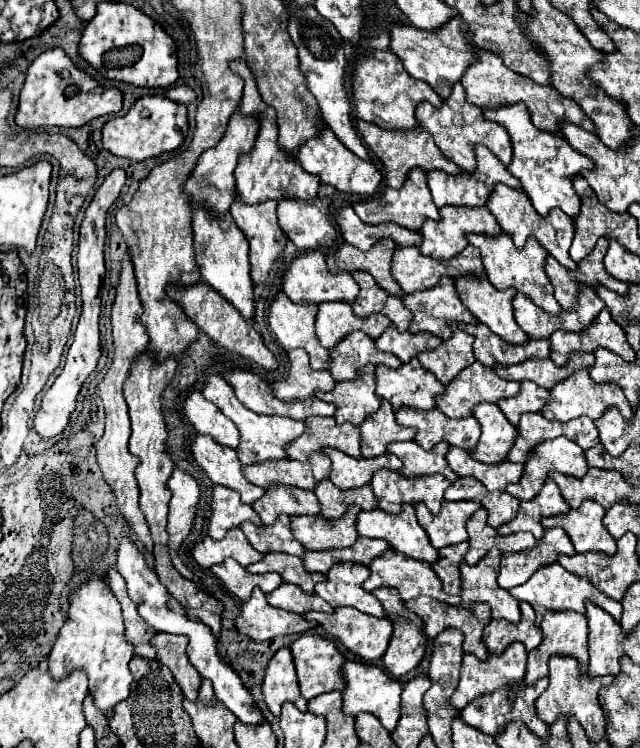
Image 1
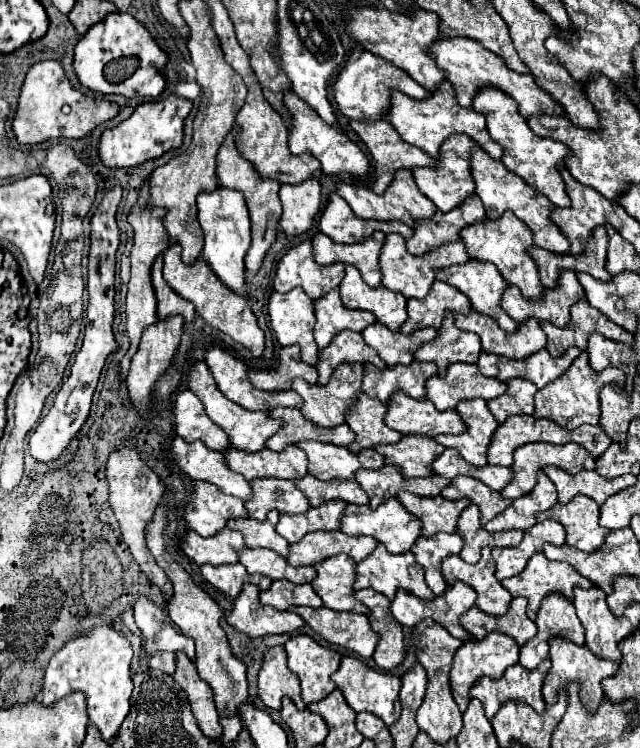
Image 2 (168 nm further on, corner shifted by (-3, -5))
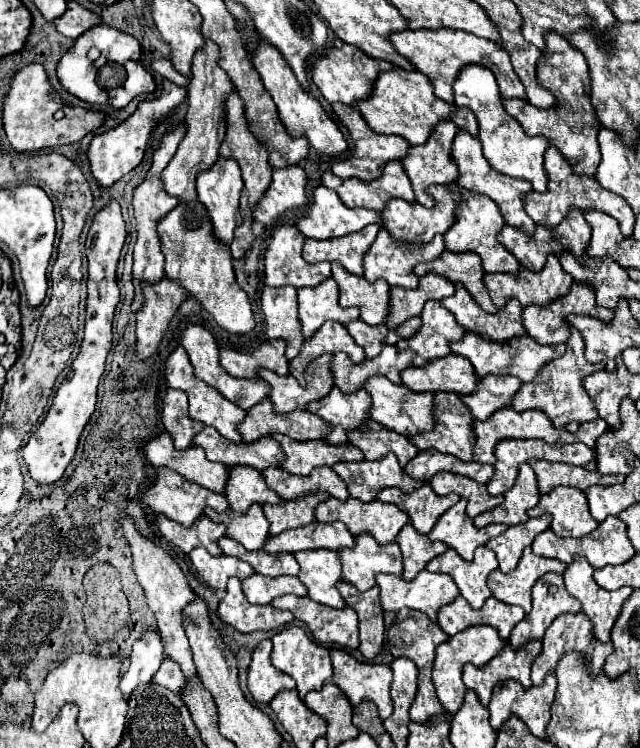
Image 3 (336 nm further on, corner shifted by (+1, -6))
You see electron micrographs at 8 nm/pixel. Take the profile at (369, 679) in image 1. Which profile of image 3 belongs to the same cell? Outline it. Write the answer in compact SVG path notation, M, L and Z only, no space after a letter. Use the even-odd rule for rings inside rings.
M330 649L330 659L334 667L332 683L340 687L340 691L348 697L350 705L360 705L362 701L372 701L378 707L380 719L388 719L392 715L392 697L390 697L390 683L392 683L392 669L388 665L376 665L376 663L360 663L344 649Z

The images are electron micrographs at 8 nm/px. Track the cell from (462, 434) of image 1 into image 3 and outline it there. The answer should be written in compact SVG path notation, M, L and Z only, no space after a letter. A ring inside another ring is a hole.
M376 375L366 383L366 391L372 397L370 417L383 427L394 429L402 435L416 435L434 429L434 395L432 393L414 393L404 385L394 385L390 379Z

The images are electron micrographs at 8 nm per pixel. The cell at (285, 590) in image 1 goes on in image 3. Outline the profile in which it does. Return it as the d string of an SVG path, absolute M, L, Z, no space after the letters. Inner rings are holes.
M258 573L242 581L242 589L252 605L270 605L272 599L282 595L308 595L308 589L300 583L298 577L264 577Z

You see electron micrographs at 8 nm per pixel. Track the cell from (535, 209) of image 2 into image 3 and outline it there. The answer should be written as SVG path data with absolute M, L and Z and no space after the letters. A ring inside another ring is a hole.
M458 131L460 135L456 135L454 145L452 145L452 159L456 161L456 165L460 167L460 177L458 177L458 185L472 191L472 193L482 193L486 197L490 197L502 211L504 219L508 225L516 227L518 231L526 233L526 235L534 235L536 233L536 223L528 217L528 213L524 211L524 195L532 191L532 183L528 183L526 179L514 179L508 175L502 175L498 171L494 171L490 167L490 163L486 161L486 157L482 155L482 147L480 141L472 135L468 135L466 131Z

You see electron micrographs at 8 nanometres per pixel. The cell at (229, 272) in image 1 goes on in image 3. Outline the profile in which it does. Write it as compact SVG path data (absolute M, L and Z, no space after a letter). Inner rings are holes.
M222 159L218 163L214 163L214 167L210 171L204 171L202 175L198 175L196 179L196 191L198 191L198 199L200 203L206 207L210 219L212 219L212 231L214 237L222 243L222 245L230 245L234 241L234 229L238 227L236 223L236 213L238 213L238 203L240 203L240 193L242 193L242 177L240 177L240 169L238 165L234 165L232 159Z

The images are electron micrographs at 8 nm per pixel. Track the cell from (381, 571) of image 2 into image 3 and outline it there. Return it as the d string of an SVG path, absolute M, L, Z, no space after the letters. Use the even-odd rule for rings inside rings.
M358 535L356 547L340 551L342 579L358 591L368 591L376 585L378 573L402 575L402 553L398 543L378 547L370 535Z

